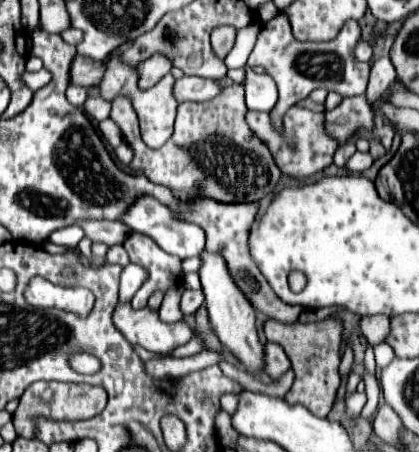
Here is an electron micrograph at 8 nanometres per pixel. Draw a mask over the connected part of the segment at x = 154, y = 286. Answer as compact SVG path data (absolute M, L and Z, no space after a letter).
M133 233L123 243L131 263L141 265L147 271L147 279L131 300L131 307L139 309L147 305L147 299L155 293L167 293L169 287L183 283L181 259L159 249L159 245L141 233Z

